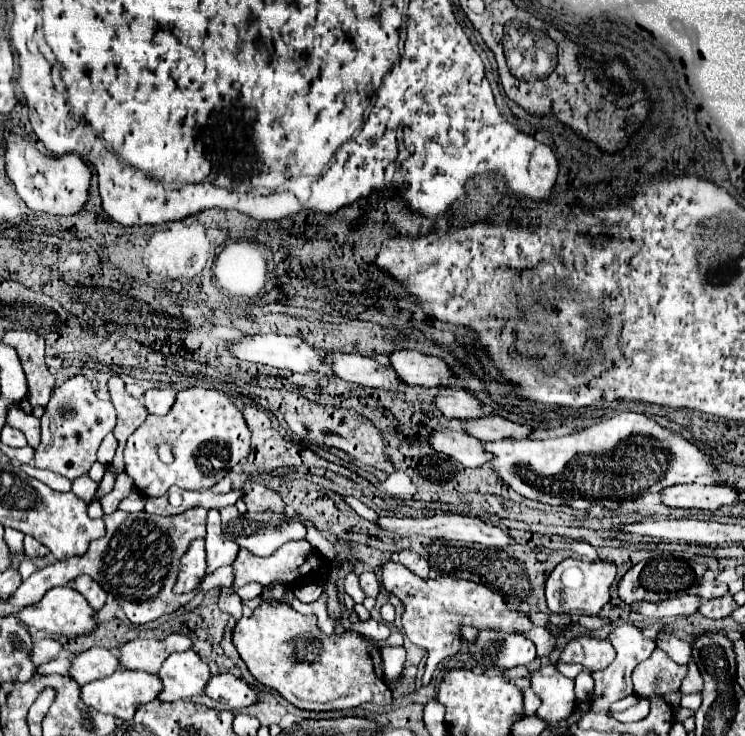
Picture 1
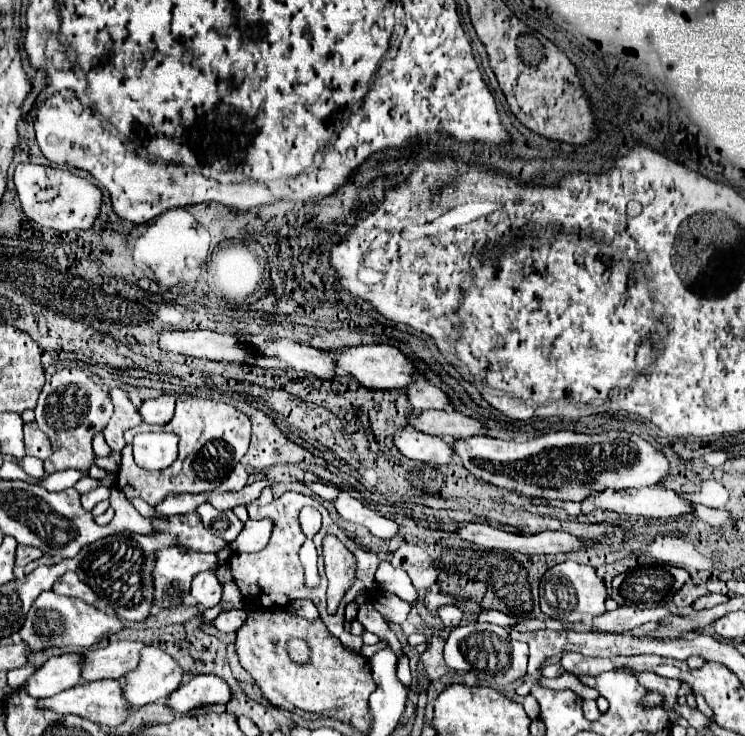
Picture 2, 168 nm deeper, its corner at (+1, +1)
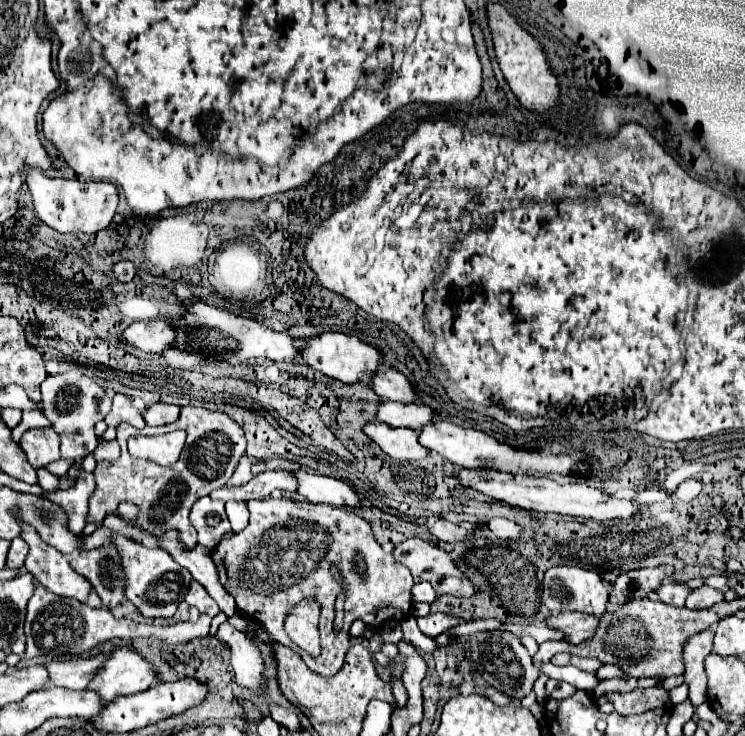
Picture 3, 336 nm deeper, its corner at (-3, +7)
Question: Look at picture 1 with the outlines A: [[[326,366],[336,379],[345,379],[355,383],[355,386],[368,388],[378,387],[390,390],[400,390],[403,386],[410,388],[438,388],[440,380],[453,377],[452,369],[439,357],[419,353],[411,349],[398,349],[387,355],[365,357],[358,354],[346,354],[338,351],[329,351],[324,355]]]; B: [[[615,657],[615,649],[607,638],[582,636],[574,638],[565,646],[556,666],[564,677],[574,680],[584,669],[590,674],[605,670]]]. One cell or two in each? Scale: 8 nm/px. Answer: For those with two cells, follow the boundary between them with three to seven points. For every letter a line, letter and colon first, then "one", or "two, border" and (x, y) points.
A: two, border (387, 355), (388, 364), (404, 385)
B: two, border (558, 661), (577, 663), (584, 668)

